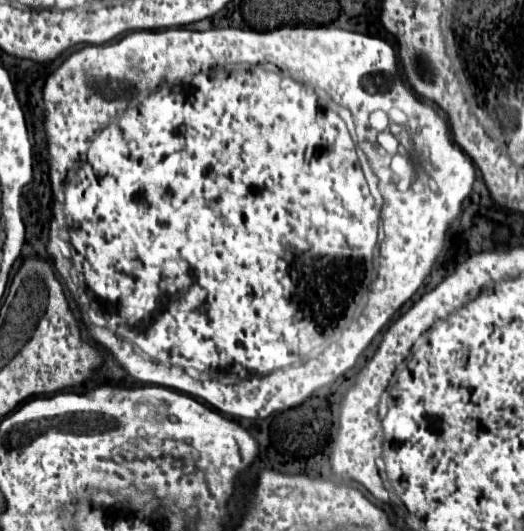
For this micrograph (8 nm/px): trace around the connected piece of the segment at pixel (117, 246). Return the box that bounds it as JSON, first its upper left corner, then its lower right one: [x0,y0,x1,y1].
[43,27,475,419]

